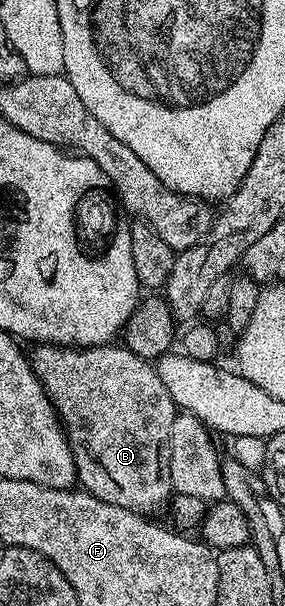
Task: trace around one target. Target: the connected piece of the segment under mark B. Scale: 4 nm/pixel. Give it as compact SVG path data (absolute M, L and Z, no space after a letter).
M40 343L33 349L36 350L30 353L32 370L38 375L56 409L60 424L64 426L64 436L74 455L76 479L83 492L94 495L94 499L102 499L102 503L114 503L114 507L129 509L141 515L152 515L155 509L163 510L173 495L168 432L178 410L155 364L134 355L120 343L83 347Z

